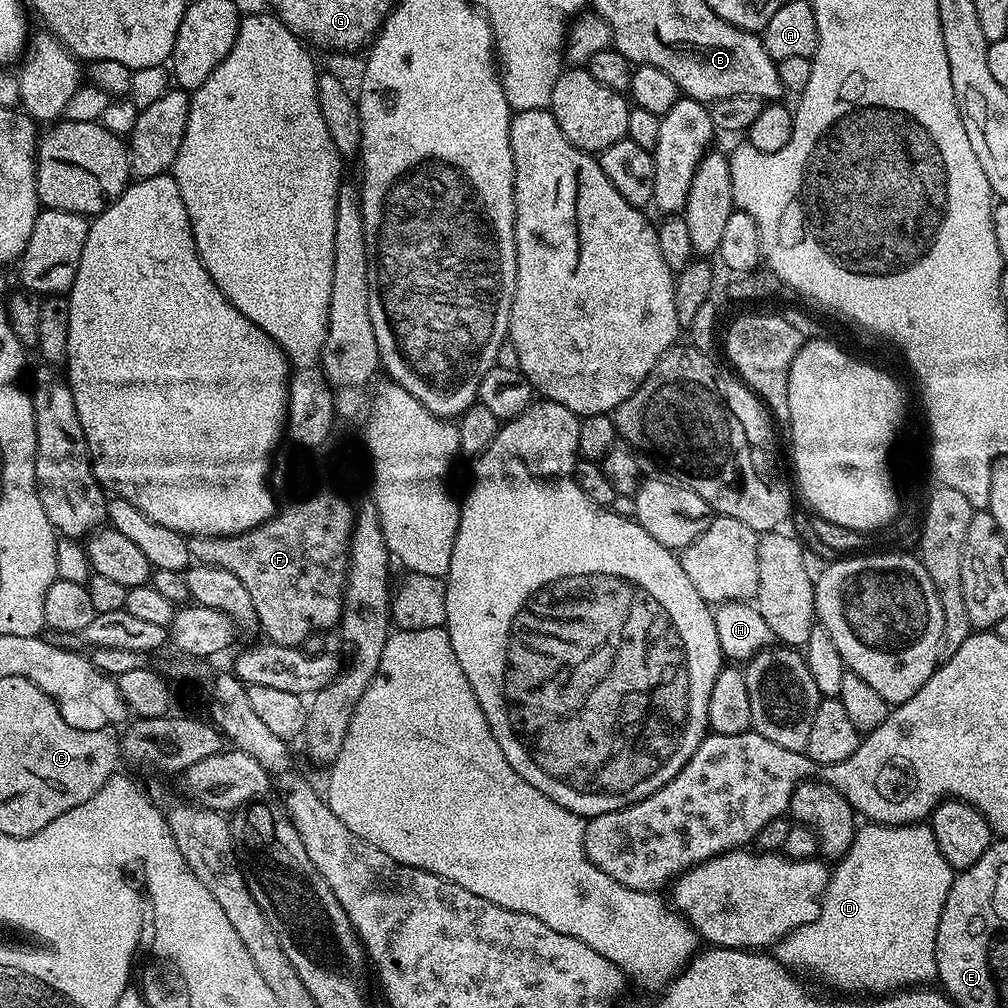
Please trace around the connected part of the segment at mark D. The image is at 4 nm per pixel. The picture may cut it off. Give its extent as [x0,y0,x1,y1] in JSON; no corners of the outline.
[774,822,954,994]

